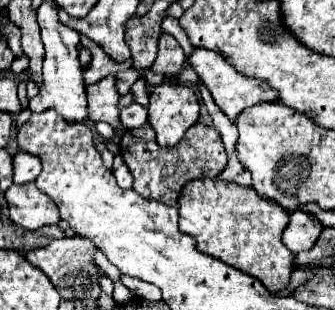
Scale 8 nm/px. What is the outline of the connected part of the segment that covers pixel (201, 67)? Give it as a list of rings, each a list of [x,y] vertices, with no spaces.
[[[194,49],[192,55],[188,57],[188,65],[198,73],[200,81],[202,81],[202,83],[208,87],[208,91],[212,93],[214,103],[216,103],[230,119],[236,119],[242,109],[252,107],[252,105],[256,105],[256,103],[262,103],[262,101],[278,101],[276,91],[270,89],[266,81],[250,79],[250,77],[238,73],[232,65],[228,65],[228,63],[224,61],[224,57],[220,57],[220,53],[216,53],[216,51]]]

